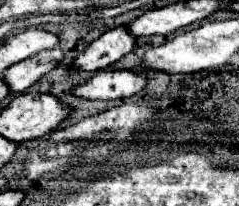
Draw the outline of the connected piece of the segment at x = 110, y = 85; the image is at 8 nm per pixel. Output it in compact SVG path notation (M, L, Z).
M99 71L95 77L75 85L71 93L75 97L91 99L91 101L107 101L107 99L125 99L139 93L145 87L143 73L133 71Z

